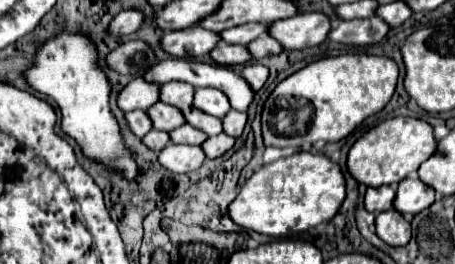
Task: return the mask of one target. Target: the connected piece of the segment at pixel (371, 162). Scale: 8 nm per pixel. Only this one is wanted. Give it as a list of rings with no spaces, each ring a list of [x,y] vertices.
[[[392,117],[382,121],[364,133],[348,153],[348,171],[352,177],[368,187],[394,185],[400,183],[408,173],[418,171],[418,167],[436,153],[434,127],[416,117]]]

